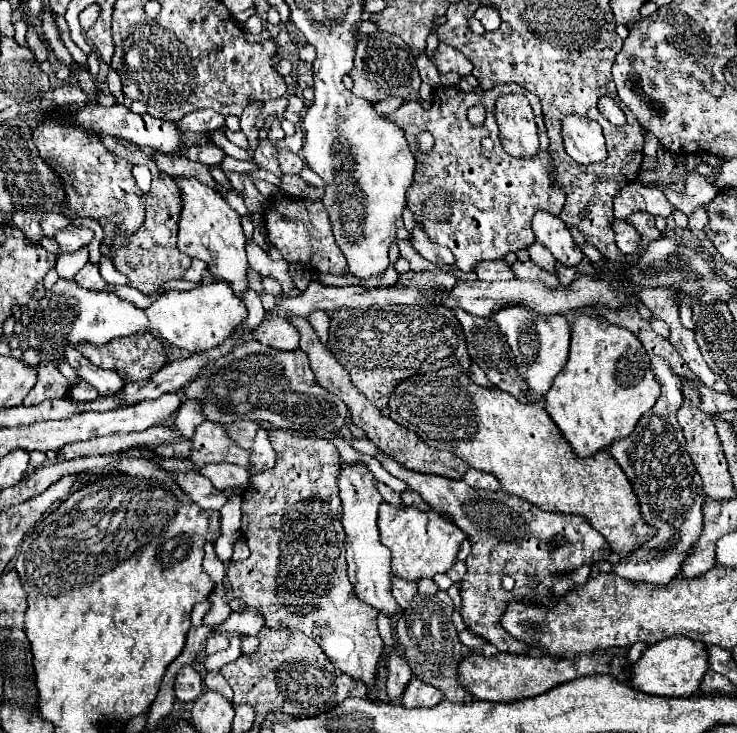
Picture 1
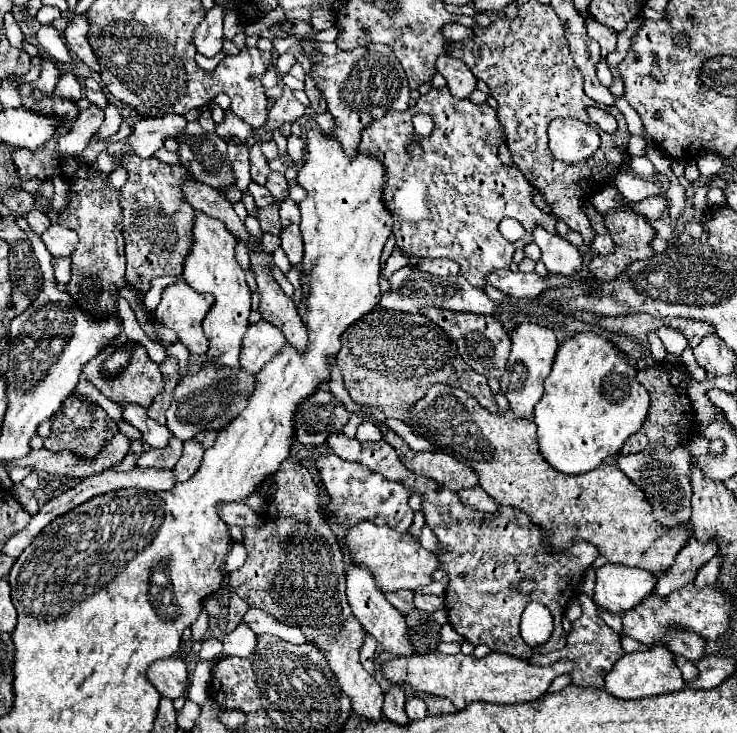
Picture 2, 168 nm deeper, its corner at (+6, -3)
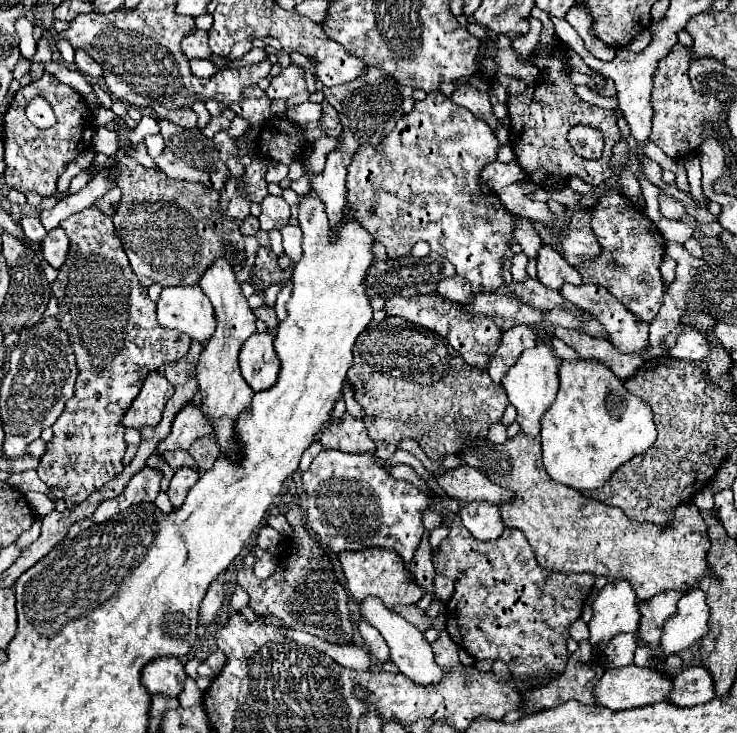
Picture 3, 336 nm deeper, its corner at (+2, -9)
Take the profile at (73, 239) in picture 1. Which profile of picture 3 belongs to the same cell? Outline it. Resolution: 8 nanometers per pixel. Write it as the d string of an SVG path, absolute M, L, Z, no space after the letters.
M58 227L58 229L50 231L50 233L46 235L46 239L42 239L42 255L44 255L44 259L46 259L52 267L58 269L58 267L64 263L64 259L66 259L68 245L70 245L70 241L68 241L66 233Z

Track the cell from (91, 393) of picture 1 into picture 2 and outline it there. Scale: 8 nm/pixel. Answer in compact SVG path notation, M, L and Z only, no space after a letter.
M121 420L117 422L119 432L132 440L142 440L142 433L128 422Z

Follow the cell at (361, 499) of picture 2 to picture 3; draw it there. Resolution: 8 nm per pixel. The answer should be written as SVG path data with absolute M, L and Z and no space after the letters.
M322 451L302 475L302 487L306 491L306 527L316 535L316 541L336 553L340 551L364 551L370 547L386 547L400 555L404 563L414 559L414 553L424 535L422 513L428 507L430 493L414 487L406 481L396 481L390 473L376 463L374 453L344 453Z

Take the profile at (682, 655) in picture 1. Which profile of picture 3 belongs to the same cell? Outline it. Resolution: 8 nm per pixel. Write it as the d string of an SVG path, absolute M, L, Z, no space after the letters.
M628 665L620 669L608 669L598 681L598 685L594 687L594 697L598 705L608 707L612 711L620 711L620 709L636 709L636 707L660 703L670 695L670 691L672 691L672 681L668 677L660 675L654 669L642 669L636 665Z

